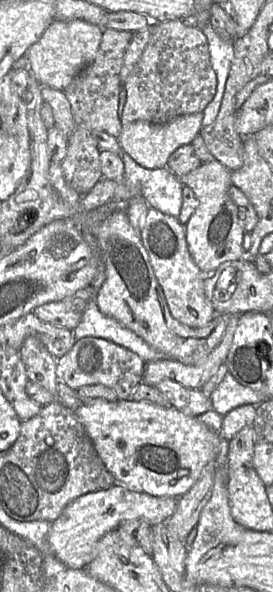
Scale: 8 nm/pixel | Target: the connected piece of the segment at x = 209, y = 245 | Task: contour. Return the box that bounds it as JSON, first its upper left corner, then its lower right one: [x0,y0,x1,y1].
[178,159,245,274]

